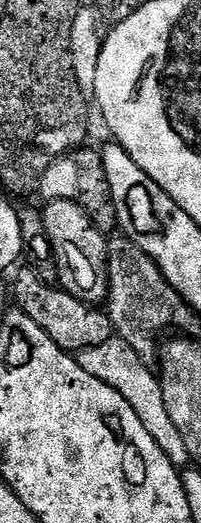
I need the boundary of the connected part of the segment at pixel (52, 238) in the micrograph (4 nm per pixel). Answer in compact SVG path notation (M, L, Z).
M72 198L48 203L44 207L43 217L54 259L60 263L57 268L60 285L79 300L90 304L104 303L109 296L109 244L106 235L85 215L80 202Z

